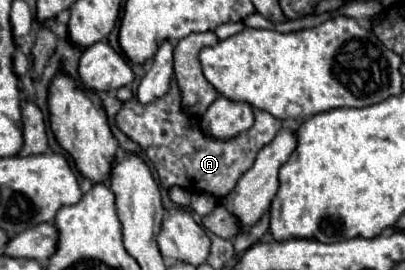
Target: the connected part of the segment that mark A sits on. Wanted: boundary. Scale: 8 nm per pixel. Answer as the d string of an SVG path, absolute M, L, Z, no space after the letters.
M171 80L169 92L149 104L141 104L137 98L125 102L117 114L117 126L143 148L147 160L159 172L159 180L165 188L181 186L189 192L225 198L235 188L239 176L253 166L257 152L277 136L283 120L271 116L269 112L255 110L255 124L249 130L227 140L205 136L199 120L181 110L179 86Z

